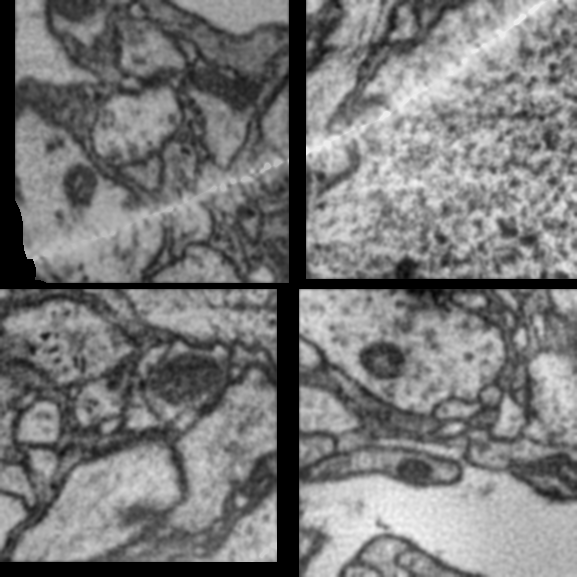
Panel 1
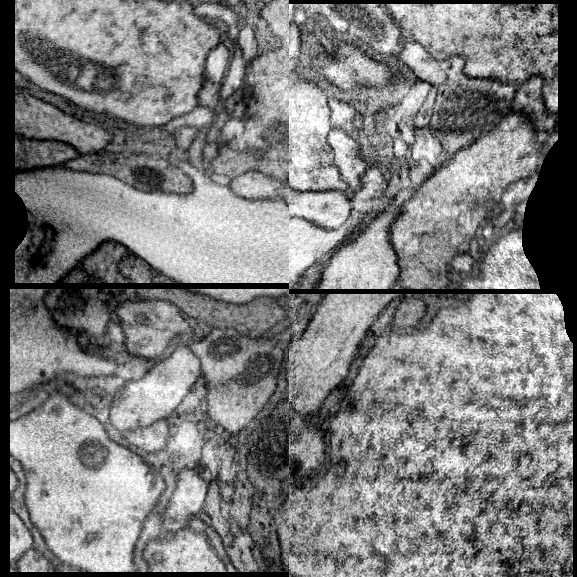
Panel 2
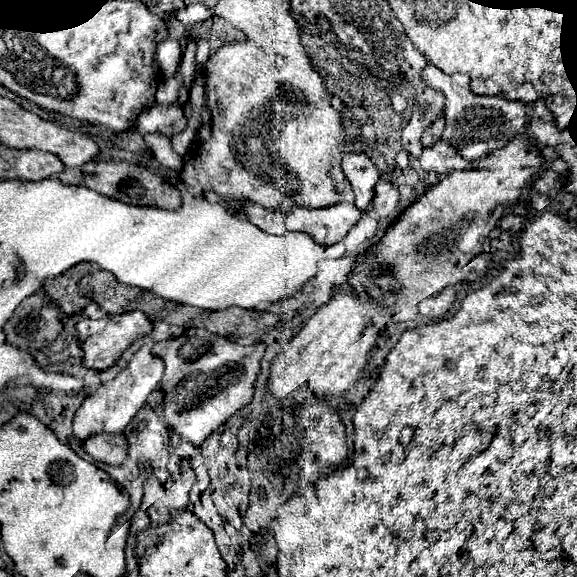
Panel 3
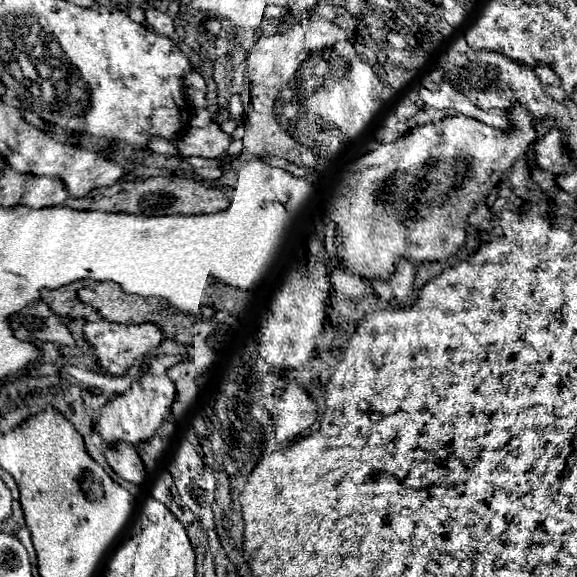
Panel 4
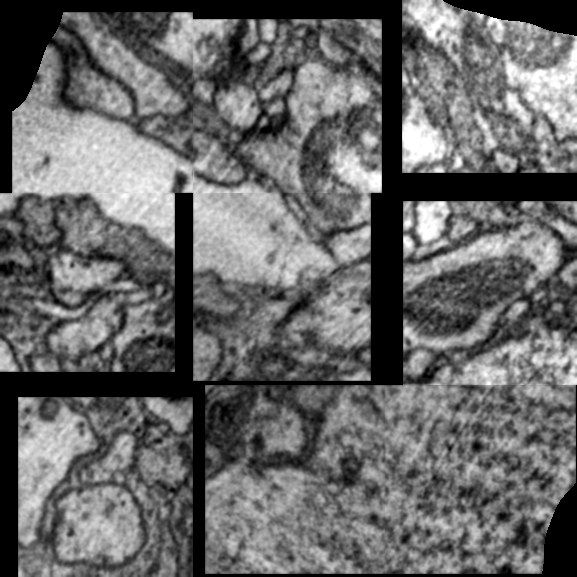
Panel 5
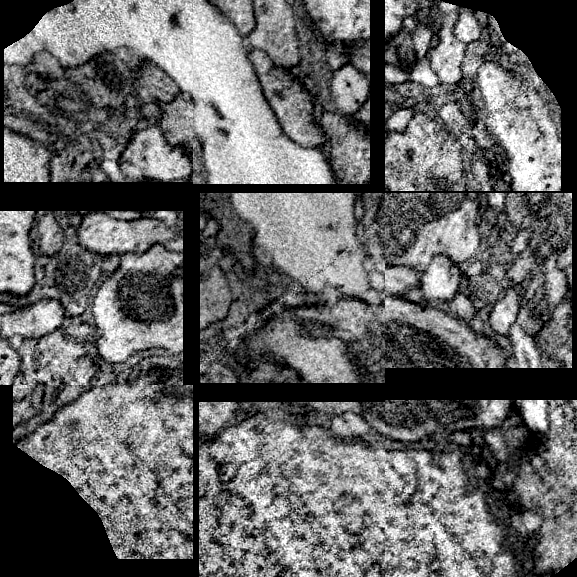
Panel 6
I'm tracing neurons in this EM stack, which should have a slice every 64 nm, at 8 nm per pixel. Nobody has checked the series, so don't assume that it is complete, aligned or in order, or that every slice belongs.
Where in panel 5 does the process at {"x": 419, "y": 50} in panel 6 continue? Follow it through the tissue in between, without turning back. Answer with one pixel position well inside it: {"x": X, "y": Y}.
{"x": 268, "y": 25}

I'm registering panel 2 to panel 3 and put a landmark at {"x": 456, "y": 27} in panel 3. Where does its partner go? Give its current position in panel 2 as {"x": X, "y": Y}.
{"x": 447, "y": 11}

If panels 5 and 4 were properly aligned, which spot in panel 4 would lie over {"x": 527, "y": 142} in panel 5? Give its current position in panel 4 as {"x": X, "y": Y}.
{"x": 451, "y": 62}

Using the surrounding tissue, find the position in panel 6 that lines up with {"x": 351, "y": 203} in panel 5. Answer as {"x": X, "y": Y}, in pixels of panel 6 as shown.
{"x": 402, "y": 239}

